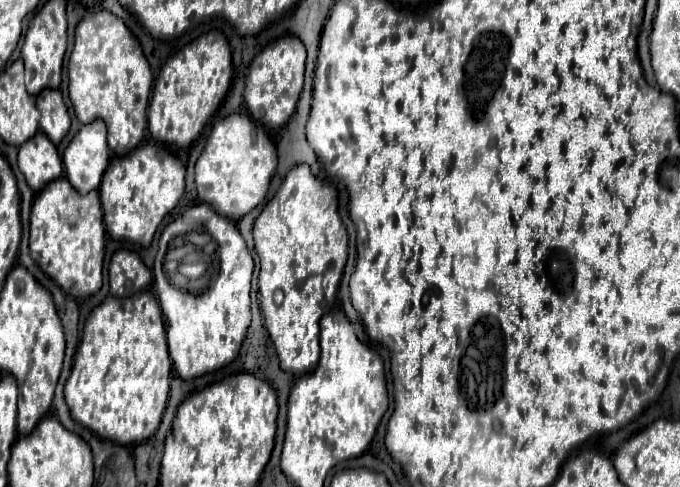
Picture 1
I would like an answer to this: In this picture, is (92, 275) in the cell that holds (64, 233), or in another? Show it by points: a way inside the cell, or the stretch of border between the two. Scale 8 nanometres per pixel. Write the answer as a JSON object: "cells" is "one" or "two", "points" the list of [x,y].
{"cells":"one","points":[[95,240],[95,273]]}

